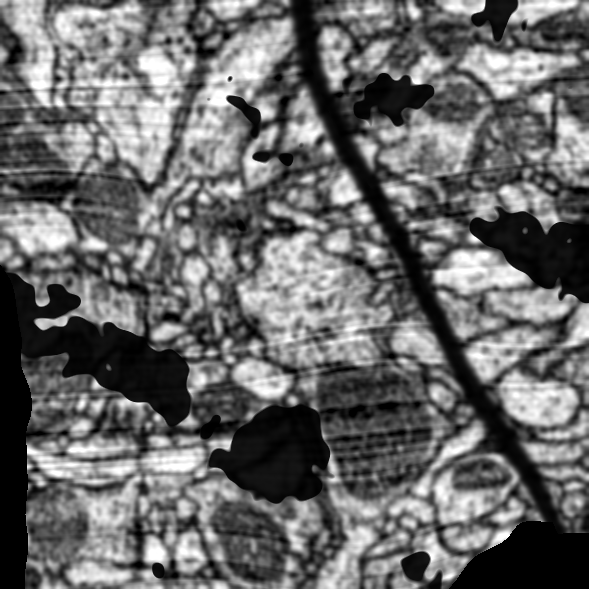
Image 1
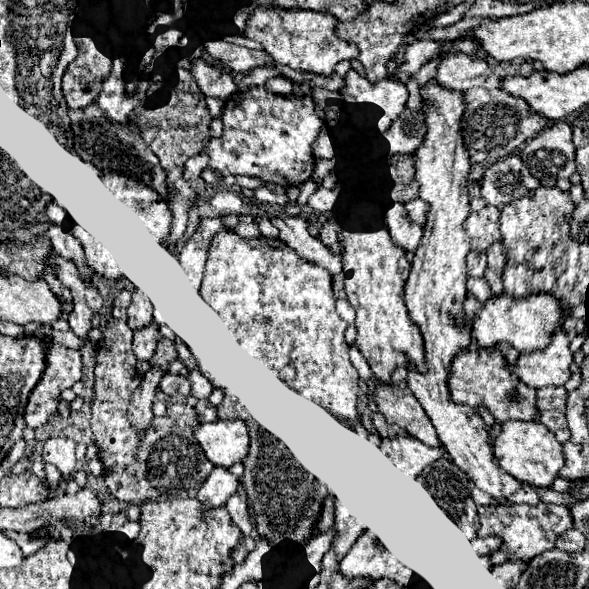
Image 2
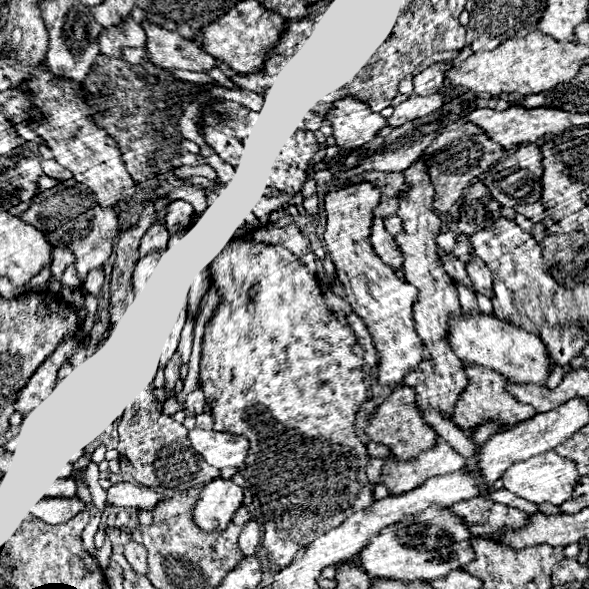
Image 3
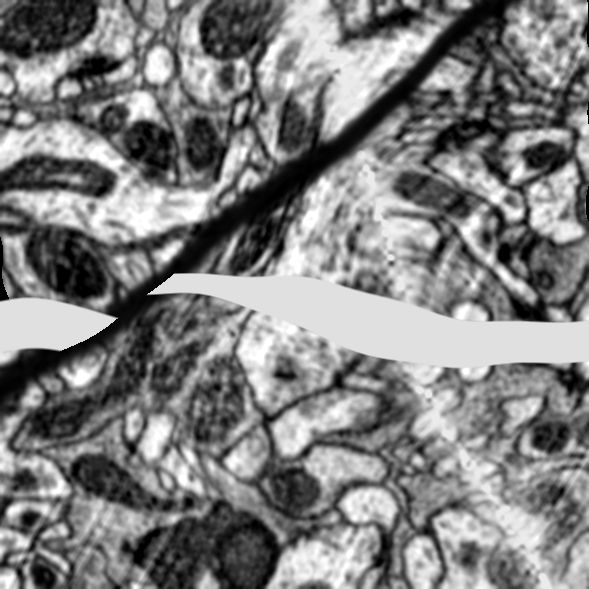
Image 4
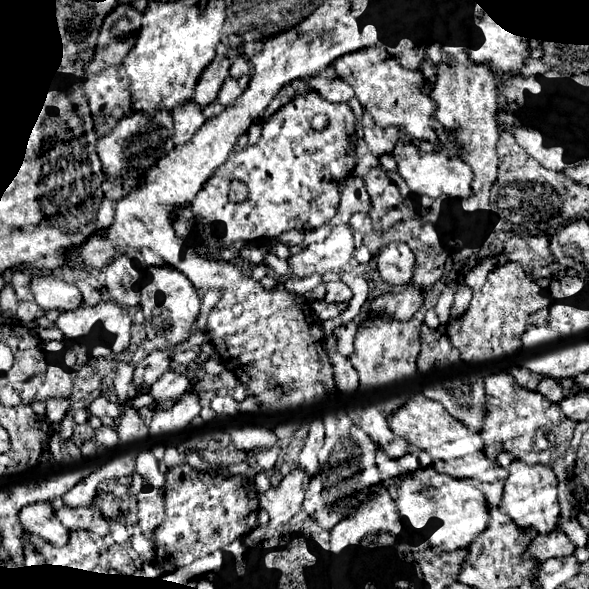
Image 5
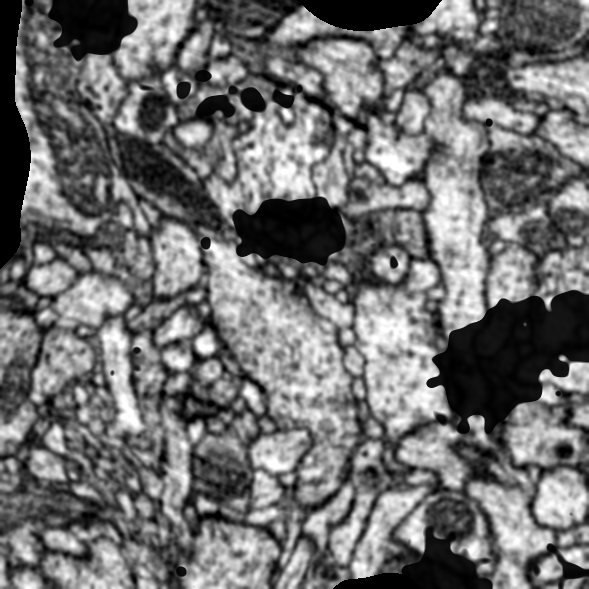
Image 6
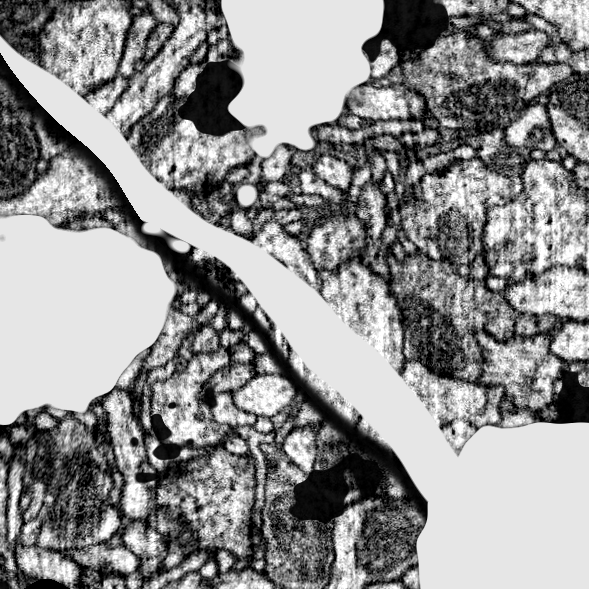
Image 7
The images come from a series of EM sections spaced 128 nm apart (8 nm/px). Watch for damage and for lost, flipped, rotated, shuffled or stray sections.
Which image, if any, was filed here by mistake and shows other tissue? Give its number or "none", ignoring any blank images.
4

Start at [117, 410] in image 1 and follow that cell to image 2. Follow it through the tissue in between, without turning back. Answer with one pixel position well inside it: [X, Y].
[16, 491]

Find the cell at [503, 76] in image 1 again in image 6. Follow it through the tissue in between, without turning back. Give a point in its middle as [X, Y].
[580, 143]

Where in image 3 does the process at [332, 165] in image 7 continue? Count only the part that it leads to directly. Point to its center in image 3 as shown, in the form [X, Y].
[387, 248]

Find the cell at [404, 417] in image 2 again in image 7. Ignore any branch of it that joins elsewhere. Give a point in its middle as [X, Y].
[442, 399]

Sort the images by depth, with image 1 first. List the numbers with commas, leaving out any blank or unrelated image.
1, 3, 2, 6, 5, 7

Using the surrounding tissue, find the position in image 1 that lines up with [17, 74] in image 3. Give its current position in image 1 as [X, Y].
[99, 50]

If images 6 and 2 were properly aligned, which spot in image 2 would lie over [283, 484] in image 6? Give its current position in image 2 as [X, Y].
[247, 474]

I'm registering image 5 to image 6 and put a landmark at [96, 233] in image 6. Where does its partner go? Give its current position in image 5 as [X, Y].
[73, 248]

